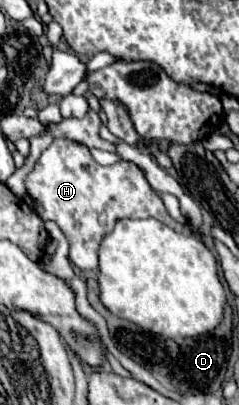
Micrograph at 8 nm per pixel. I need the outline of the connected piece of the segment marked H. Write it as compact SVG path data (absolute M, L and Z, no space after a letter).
M55 138L51 142L51 146L35 162L25 186L39 202L35 212L43 220L53 220L65 234L69 242L69 260L81 270L97 270L99 244L121 218L157 218L175 232L185 230L185 224L179 224L167 214L163 200L133 162L101 166L93 160L85 144L67 138Z

